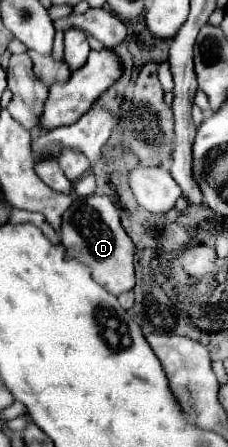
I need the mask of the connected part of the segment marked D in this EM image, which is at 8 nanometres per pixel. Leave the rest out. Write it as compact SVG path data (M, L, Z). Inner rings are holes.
M87 196L75 200L63 214L61 242L67 248L67 256L79 260L91 268L93 280L101 284L109 294L119 296L135 286L133 274L133 242L119 222L119 210L109 196Z

